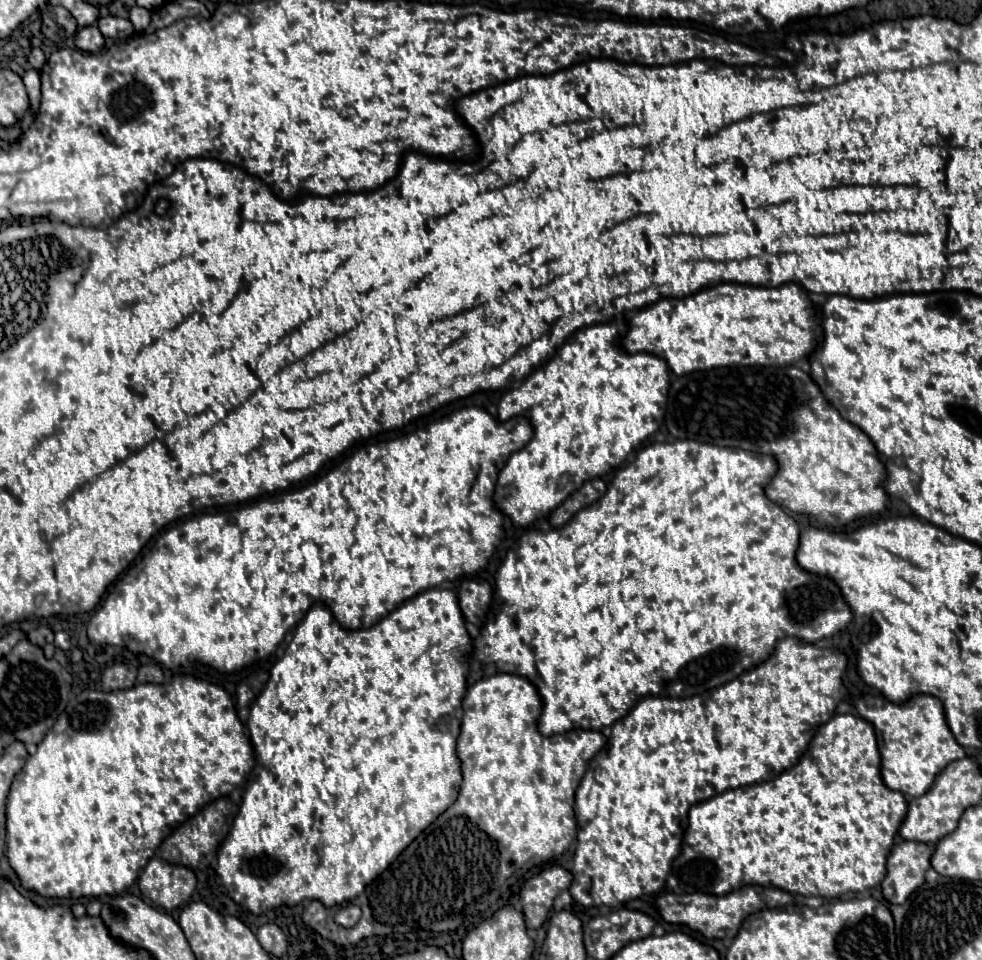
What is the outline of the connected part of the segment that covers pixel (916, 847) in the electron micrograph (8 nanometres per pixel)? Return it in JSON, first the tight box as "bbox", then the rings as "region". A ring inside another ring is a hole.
{"bbox":[881,840,933,904],"region":[[[901,840],[887,858],[887,876],[881,882],[883,898],[889,904],[903,904],[909,894],[925,882],[933,848],[919,842]]]}

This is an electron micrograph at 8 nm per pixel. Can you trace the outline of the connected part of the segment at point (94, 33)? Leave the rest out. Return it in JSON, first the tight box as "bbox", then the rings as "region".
{"bbox":[73,24,105,54],"region":[[[95,24],[85,26],[85,28],[79,28],[73,40],[75,40],[75,46],[79,50],[93,52],[93,54],[99,52],[105,46],[105,40],[103,40],[103,36],[101,36],[101,32],[99,32],[99,28]]]}

